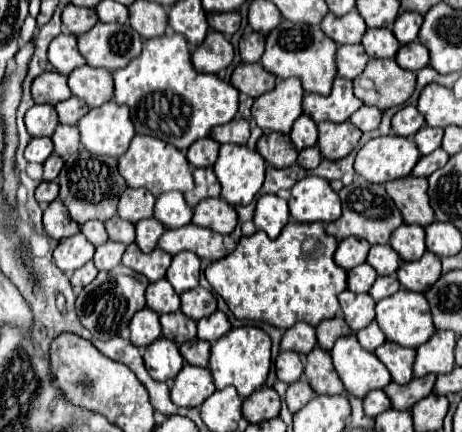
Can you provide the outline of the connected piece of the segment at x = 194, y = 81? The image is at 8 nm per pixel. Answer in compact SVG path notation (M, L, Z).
M164 34L158 38L144 40L140 56L136 56L126 68L112 72L114 78L114 102L126 104L130 108L130 118L136 126L136 134L146 134L160 138L178 150L186 152L196 140L210 136L212 128L230 122L238 112L238 90L228 82L220 80L216 74L200 74L194 70L188 42L182 34Z

